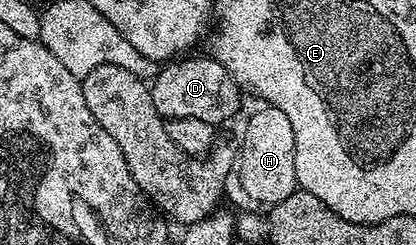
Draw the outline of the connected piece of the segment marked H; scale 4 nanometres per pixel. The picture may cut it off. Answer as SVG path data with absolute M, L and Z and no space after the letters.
M264 104L248 118L244 126L244 139L238 142L238 174L240 170L240 186L244 194L252 202L261 202L264 208L277 206L286 196L297 190L296 173L294 172L294 128L290 128L290 119L286 112Z

